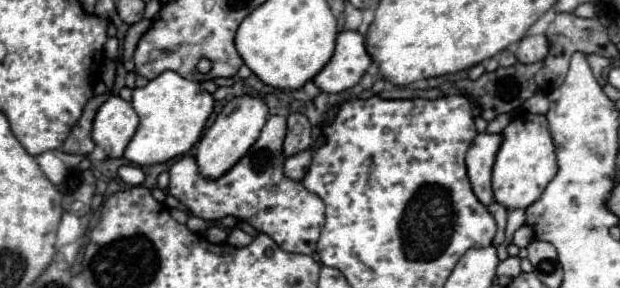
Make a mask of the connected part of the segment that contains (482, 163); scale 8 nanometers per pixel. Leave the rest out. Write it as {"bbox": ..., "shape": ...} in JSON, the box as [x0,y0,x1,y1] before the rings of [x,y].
{"bbox":[466,132,502,206],"shape":[[[482,132],[474,138],[466,154],[466,168],[468,168],[468,178],[472,182],[472,190],[478,196],[478,200],[486,206],[494,200],[490,182],[492,182],[492,166],[500,144],[502,144],[502,134]]]}

